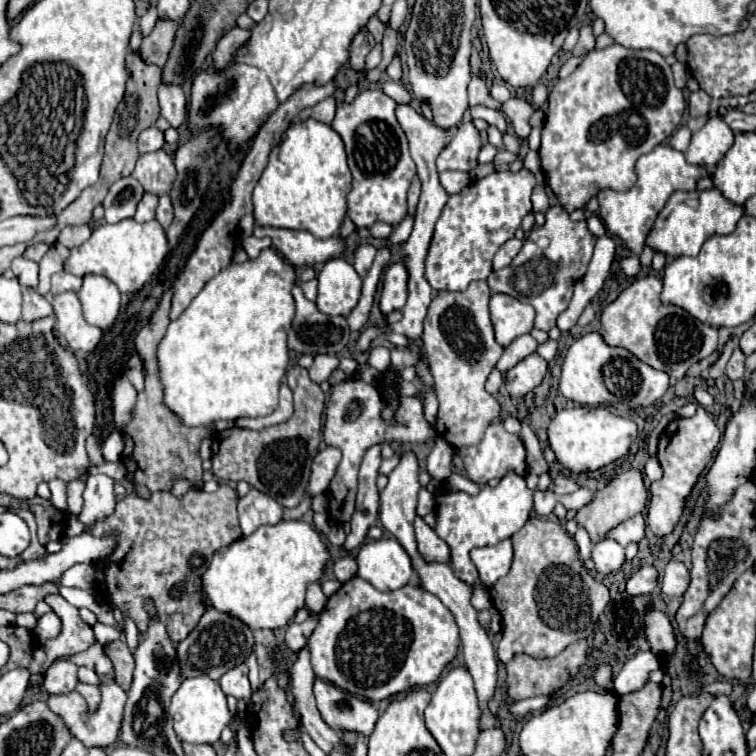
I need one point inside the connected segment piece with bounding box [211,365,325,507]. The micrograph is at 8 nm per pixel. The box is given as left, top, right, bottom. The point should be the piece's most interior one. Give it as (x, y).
(276, 460)

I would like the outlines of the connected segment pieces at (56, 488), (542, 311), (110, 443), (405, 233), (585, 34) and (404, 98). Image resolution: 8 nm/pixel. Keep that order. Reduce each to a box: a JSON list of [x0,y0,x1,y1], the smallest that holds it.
[[49,479,67,509],[487,205,597,331],[101,431,124,462],[387,215,415,245],[573,25,595,55],[383,81,411,105]]

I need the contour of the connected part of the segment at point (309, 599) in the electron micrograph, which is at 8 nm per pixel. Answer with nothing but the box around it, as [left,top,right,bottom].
[305,583,327,613]

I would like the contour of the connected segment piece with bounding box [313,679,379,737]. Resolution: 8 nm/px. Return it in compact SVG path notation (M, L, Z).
M315 679L315 699L325 723L335 731L353 731L369 737L377 723L377 709L371 701L361 699L323 679Z

